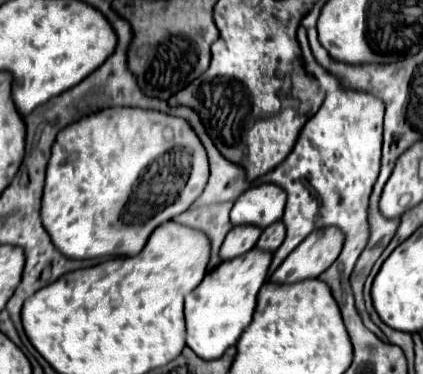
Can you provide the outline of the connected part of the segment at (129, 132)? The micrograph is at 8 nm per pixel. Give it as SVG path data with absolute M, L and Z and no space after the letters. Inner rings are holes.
M112 107L84 117L82 121L62 129L52 147L52 157L46 171L46 187L42 197L42 223L50 231L52 243L70 259L94 259L94 257L132 257L142 251L152 231L164 221L184 213L204 191L208 181L208 155L190 123L180 117L172 117L154 109L140 107ZM158 159L164 159L164 185L168 187L168 205L158 205L156 217L146 221L122 223L122 211L140 181L142 173Z

